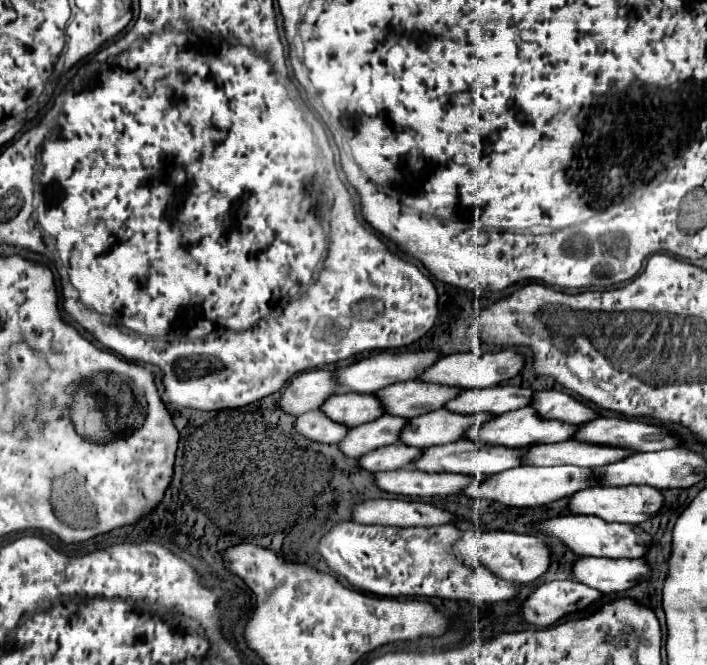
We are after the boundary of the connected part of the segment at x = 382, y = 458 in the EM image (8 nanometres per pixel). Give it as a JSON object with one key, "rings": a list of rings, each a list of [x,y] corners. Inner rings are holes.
{"rings":[[[391,444],[385,448],[377,448],[367,452],[359,458],[359,466],[367,472],[381,472],[381,470],[397,470],[419,456],[419,448],[409,448],[405,444]]]}

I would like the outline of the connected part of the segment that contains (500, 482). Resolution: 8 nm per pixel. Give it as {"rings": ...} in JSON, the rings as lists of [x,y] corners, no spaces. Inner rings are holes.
{"rings":[[[519,466],[509,468],[507,472],[499,472],[497,476],[487,476],[483,484],[469,484],[463,488],[461,496],[493,500],[505,506],[519,506],[519,508],[533,508],[555,502],[559,498],[569,498],[571,494],[595,486],[591,468],[577,468],[577,466],[553,466],[553,468],[533,468],[533,466]]]}

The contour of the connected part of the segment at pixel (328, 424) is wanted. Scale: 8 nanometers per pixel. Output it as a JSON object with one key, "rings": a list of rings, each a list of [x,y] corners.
{"rings":[[[311,410],[297,418],[295,430],[307,440],[317,440],[321,444],[337,444],[343,440],[349,428],[345,428],[343,424],[335,424],[333,420],[327,420],[327,416],[321,410]]]}

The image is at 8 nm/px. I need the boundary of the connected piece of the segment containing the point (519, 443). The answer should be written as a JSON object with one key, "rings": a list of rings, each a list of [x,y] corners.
{"rings":[[[519,408],[511,410],[507,414],[495,416],[491,424],[483,424],[483,428],[469,428],[463,438],[475,438],[475,440],[487,440],[489,444],[503,444],[509,448],[527,448],[533,444],[549,444],[549,442],[563,442],[569,440],[575,434],[573,424],[565,424],[559,420],[543,420],[533,408]]]}

